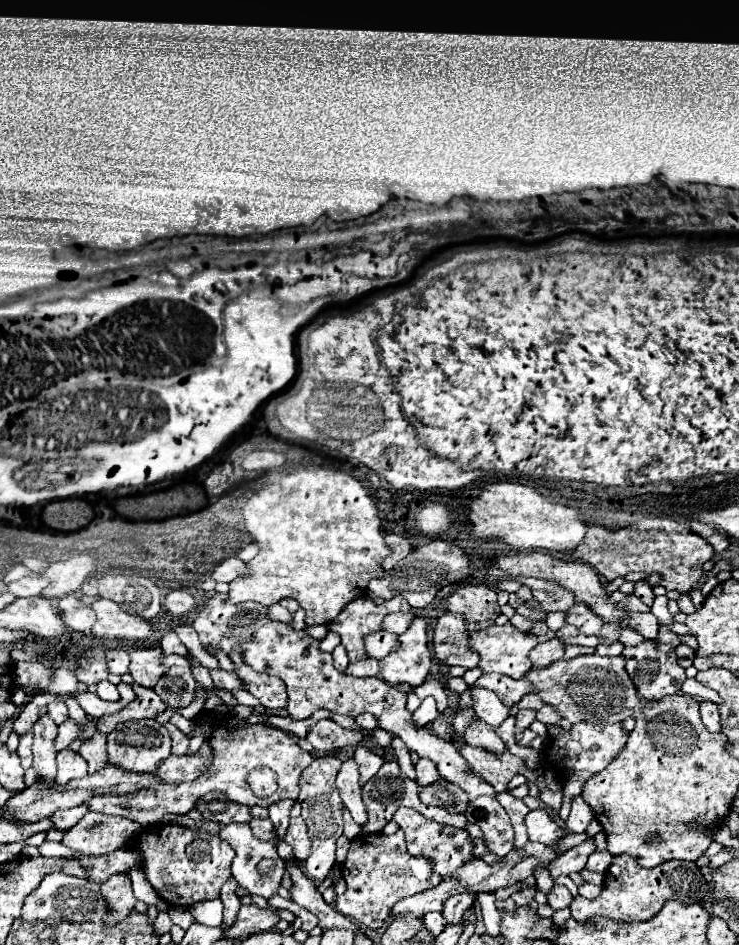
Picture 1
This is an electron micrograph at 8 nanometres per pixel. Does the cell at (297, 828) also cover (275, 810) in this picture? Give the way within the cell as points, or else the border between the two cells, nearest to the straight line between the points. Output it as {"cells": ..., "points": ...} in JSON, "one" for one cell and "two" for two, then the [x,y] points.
{"cells":"two","points":[[285,841],[285,836],[290,822],[290,813],[292,807],[294,806],[294,801]]}

